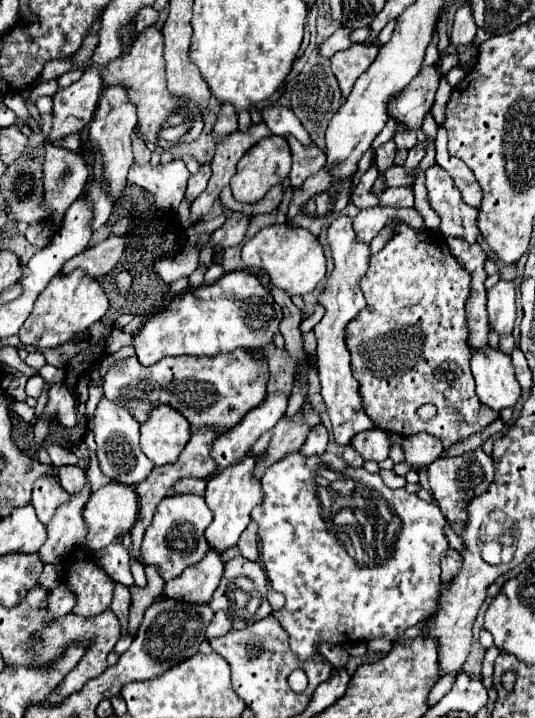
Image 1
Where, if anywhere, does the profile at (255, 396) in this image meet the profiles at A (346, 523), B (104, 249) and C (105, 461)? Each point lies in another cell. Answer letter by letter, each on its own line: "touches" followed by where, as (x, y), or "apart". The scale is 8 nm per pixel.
A: apart
B: apart
C: touches (123, 407)

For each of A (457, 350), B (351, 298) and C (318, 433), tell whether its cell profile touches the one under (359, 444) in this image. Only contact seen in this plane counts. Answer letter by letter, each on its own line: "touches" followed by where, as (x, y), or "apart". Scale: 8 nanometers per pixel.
A: touches (382, 428)
B: touches (359, 432)
C: apart

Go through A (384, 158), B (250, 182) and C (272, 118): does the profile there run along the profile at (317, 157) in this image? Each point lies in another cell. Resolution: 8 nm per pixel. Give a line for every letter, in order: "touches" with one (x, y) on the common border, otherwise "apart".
A: apart
B: touches (291, 155)
C: touches (299, 142)

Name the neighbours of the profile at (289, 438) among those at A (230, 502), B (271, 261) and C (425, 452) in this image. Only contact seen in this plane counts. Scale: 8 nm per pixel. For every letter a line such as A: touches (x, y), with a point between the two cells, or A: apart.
A: touches (254, 467)
B: apart
C: apart

